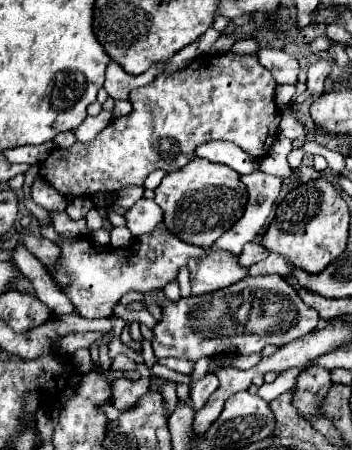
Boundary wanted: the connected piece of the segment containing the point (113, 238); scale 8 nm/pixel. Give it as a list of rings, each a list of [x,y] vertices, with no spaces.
[[[114,227],[110,231],[110,244],[114,248],[127,248],[133,240],[133,235],[127,227]]]

